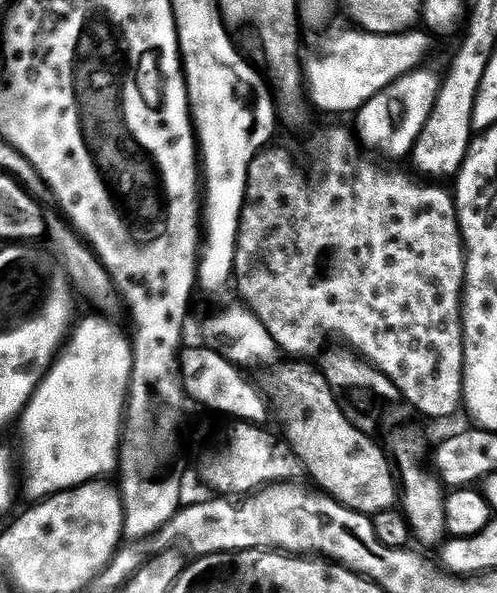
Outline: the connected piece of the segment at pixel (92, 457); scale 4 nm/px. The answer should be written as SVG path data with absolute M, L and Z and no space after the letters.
M94 317L74 327L21 415L21 490L23 486L24 492L35 498L31 500L50 498L63 490L102 479L116 469L119 461L127 392L131 388L133 346L119 335L111 320Z

